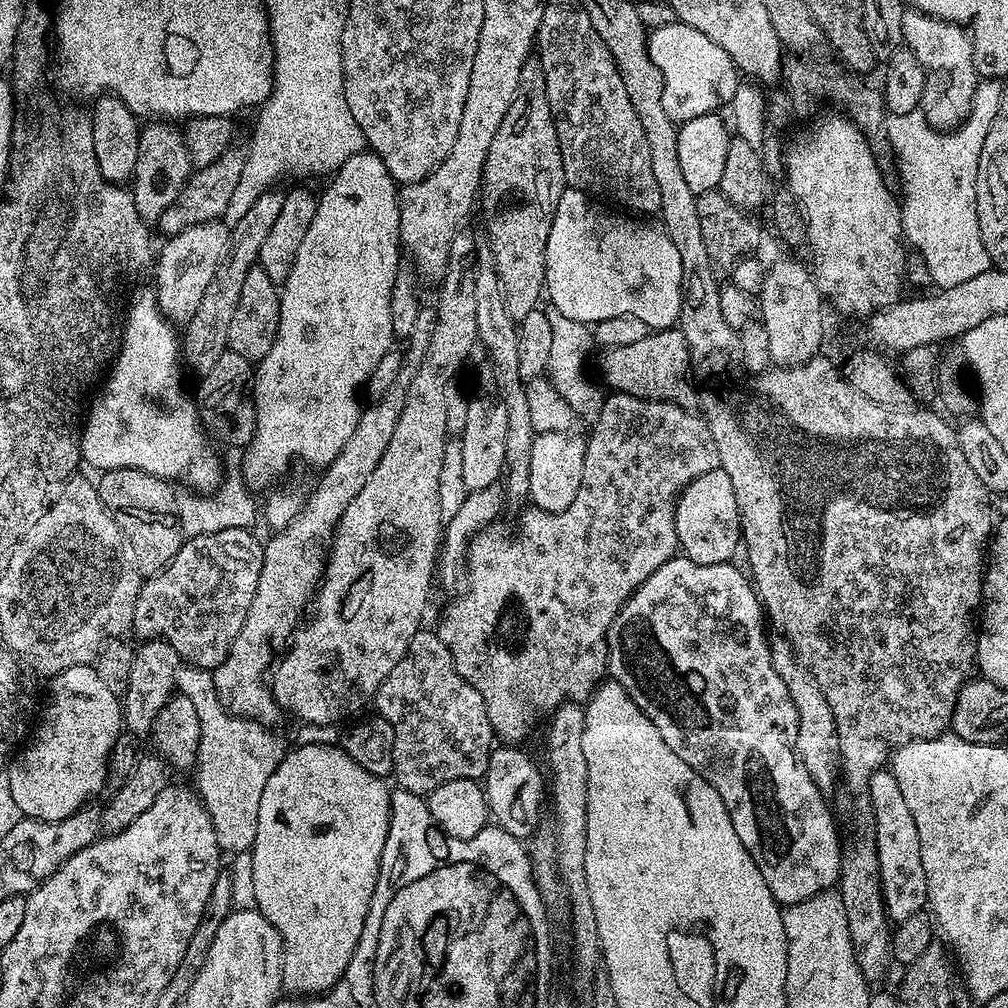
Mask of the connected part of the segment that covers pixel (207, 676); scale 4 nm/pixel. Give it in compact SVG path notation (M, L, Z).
M182 666L176 672L176 686L179 695L190 698L200 719L194 788L210 814L210 822L214 822L220 851L224 854L247 853L258 834L258 805L262 802L262 790L266 790L270 774L278 770L286 745L272 733L271 727L229 712L218 698L209 669Z

